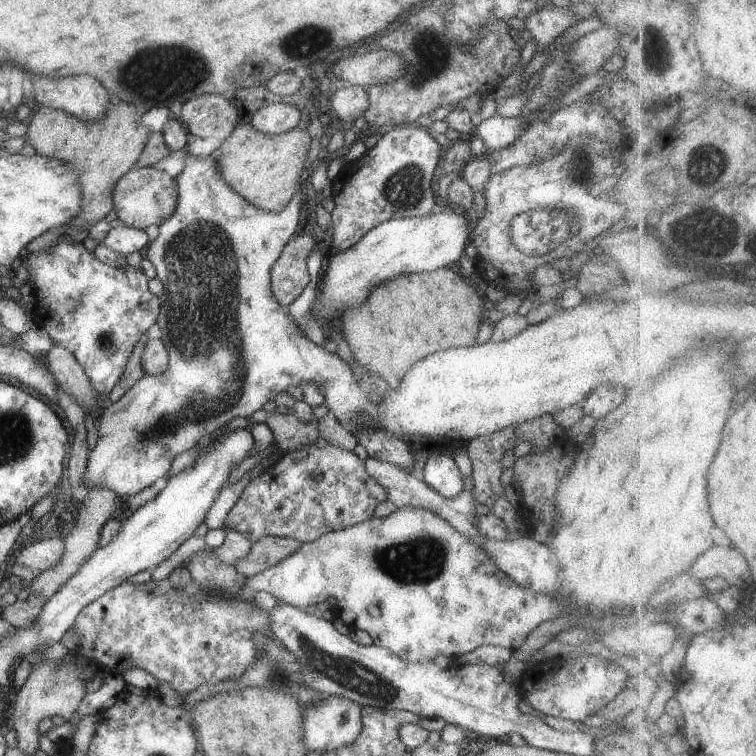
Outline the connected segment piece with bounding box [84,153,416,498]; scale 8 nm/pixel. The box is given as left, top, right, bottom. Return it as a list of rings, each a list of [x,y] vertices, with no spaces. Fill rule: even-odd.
[[[189,153],[185,157],[184,169],[175,179],[177,180],[179,194],[176,210],[168,220],[165,220],[159,226],[158,237],[149,243],[148,250],[146,250],[146,258],[151,262],[156,276],[162,281],[164,287],[163,294],[160,296],[162,304],[160,305],[160,314],[158,315],[157,323],[162,331],[162,342],[164,342],[164,346],[166,346],[168,351],[169,366],[162,374],[146,375],[144,378],[138,380],[120,400],[110,404],[102,412],[102,416],[98,417],[98,422],[96,423],[96,429],[98,430],[96,446],[88,452],[86,472],[84,472],[84,486],[88,488],[88,492],[96,490],[96,488],[106,488],[106,490],[114,492],[116,496],[124,498],[138,494],[144,488],[148,488],[148,486],[154,484],[156,480],[166,480],[168,472],[170,472],[170,466],[172,466],[172,462],[174,462],[174,458],[178,454],[189,452],[196,444],[201,443],[206,436],[210,436],[218,428],[224,428],[232,418],[250,418],[254,412],[262,409],[262,406],[268,400],[274,400],[278,394],[286,392],[290,386],[298,386],[300,382],[314,382],[316,386],[320,386],[325,400],[323,404],[328,406],[328,410],[334,414],[336,420],[356,437],[358,443],[366,448],[370,457],[382,460],[382,462],[396,464],[396,466],[400,466],[400,470],[406,470],[406,472],[410,473],[414,468],[416,460],[405,440],[392,438],[390,434],[386,434],[386,430],[380,430],[380,428],[376,428],[376,430],[372,428],[370,430],[370,428],[360,428],[358,426],[358,422],[356,422],[358,416],[364,416],[369,410],[369,394],[365,392],[362,388],[363,386],[354,378],[354,373],[350,365],[336,353],[328,352],[325,348],[316,345],[307,338],[303,331],[296,325],[293,316],[288,313],[286,308],[281,306],[280,302],[272,294],[270,276],[272,265],[280,256],[284,245],[297,234],[297,224],[300,222],[300,206],[302,206],[302,194],[299,193],[299,190],[294,193],[288,206],[285,206],[285,209],[279,213],[262,210],[254,206],[251,202],[248,202],[248,200],[227,184],[220,172],[214,153],[204,157],[198,157]]]

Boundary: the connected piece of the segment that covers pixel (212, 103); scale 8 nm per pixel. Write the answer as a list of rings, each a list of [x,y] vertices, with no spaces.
[[[210,93],[194,97],[182,103],[182,109],[180,110],[182,124],[188,134],[194,135],[195,138],[214,137],[224,141],[232,134],[232,131],[236,128],[236,125],[240,124],[242,119],[237,108],[226,100],[225,94],[215,95]]]

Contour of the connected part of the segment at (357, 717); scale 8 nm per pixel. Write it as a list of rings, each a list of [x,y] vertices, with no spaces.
[[[332,695],[325,696],[325,699],[317,705],[304,707],[302,730],[303,743],[307,748],[307,752],[320,750],[321,753],[325,753],[354,742],[363,727],[361,719],[362,709],[363,706],[358,703]]]

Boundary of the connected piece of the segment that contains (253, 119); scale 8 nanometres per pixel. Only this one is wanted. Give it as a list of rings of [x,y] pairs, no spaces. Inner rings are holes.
[[[272,103],[260,107],[247,119],[261,133],[277,135],[288,132],[297,126],[301,112],[288,103]]]

